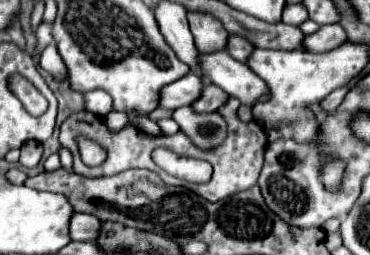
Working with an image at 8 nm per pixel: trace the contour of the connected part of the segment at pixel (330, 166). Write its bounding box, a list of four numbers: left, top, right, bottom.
[323,159,345,189]

